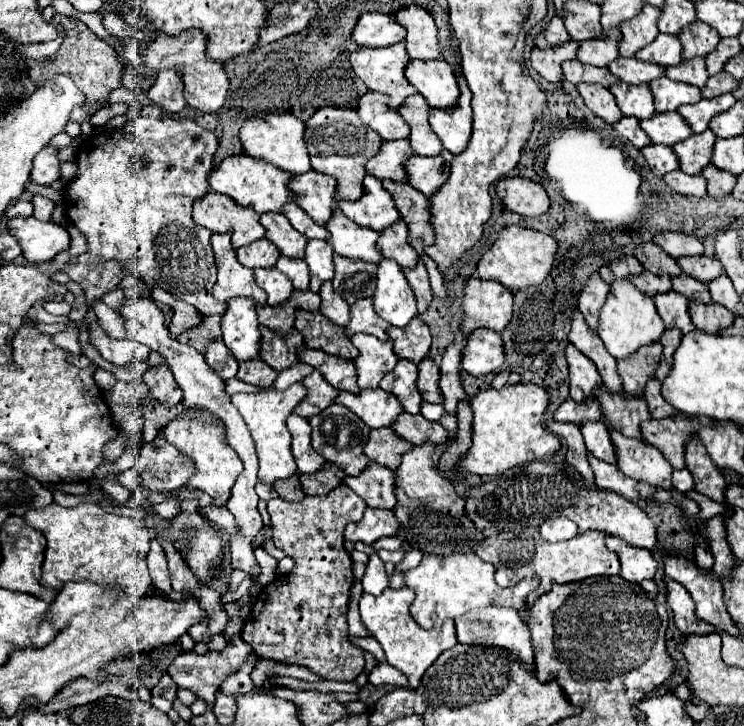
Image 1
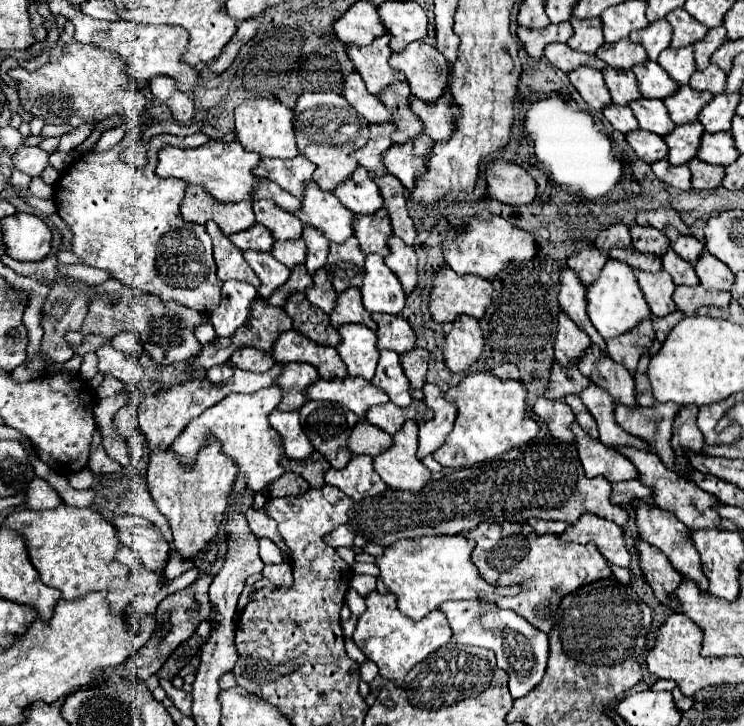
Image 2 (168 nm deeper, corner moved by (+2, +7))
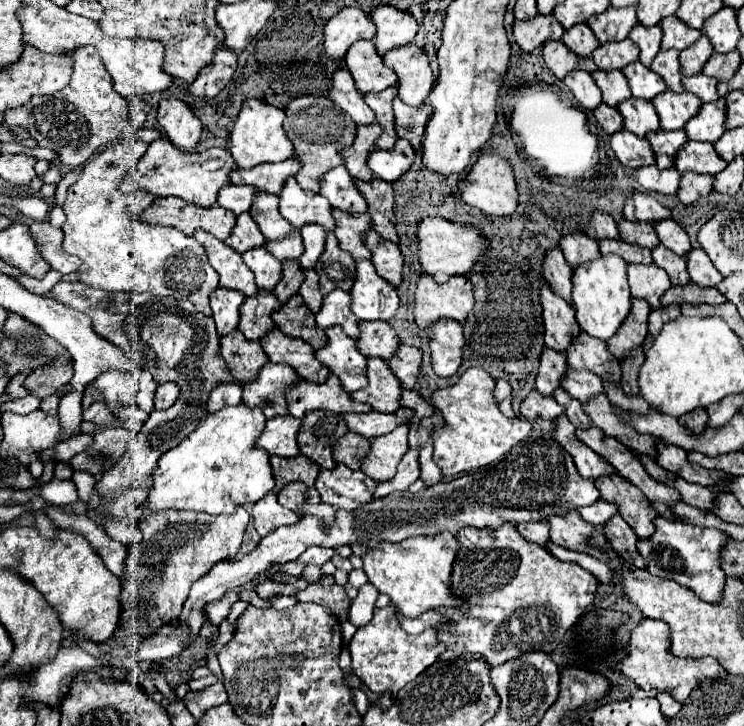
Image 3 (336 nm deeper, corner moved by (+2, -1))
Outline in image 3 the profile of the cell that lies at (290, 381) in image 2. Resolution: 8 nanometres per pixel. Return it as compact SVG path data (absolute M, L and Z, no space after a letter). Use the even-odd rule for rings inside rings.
M267 363L259 377L253 383L243 387L243 403L245 405L261 405L267 419L277 415L289 415L285 391L295 383L301 383L295 369L281 363Z

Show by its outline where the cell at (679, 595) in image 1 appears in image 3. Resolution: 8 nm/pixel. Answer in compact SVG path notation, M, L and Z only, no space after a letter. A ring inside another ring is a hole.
M615 515L611 517L607 523L605 523L605 535L607 539L611 541L613 549L625 559L629 561L631 565L635 565L637 569L645 569L645 559L641 557L641 553L637 551L637 543L639 543L639 537L635 535L635 531L621 519L621 515Z

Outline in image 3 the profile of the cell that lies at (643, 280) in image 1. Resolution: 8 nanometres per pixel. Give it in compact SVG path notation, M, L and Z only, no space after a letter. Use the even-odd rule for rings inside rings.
M601 241L599 249L601 249L601 255L615 253L615 255L623 257L627 263L643 263L643 265L653 263L649 249L643 249L643 247L637 247L637 245L627 245L623 241Z

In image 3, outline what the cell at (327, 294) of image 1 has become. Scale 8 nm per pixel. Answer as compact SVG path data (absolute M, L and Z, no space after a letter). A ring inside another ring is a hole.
M305 271L305 281L299 289L303 301L307 303L307 307L313 311L313 313L319 313L321 305L323 305L323 295L319 291L319 275L315 271Z

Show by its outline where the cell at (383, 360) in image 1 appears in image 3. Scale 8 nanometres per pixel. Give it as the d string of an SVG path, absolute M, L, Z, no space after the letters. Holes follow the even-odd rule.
M339 327L327 329L327 337L329 337L327 347L317 351L319 361L341 379L347 391L363 389L369 383L367 357L359 351L357 341L347 337Z

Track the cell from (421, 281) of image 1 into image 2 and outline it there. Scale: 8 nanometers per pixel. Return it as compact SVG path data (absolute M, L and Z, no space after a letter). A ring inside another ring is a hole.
M391 235L387 239L387 245L389 245L391 253L385 257L385 263L397 275L397 279L403 285L403 291L409 295L417 285L417 255L415 255L415 249L409 247L407 243L399 241L399 237L395 237L395 235Z

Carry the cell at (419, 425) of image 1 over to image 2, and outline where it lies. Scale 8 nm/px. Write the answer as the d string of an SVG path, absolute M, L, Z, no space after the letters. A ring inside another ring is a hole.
M385 403L385 405L375 405L371 409L367 409L365 413L365 421L367 423L375 423L379 429L387 431L389 435L397 433L405 419L411 419L411 417L417 417L417 411L413 407L397 407L393 403Z

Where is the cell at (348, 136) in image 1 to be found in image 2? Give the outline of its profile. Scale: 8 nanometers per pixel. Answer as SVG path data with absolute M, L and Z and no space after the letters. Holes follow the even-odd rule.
M303 93L299 95L293 113L293 129L299 153L317 167L313 181L323 191L335 189L341 181L351 177L353 169L357 167L353 151L363 147L369 139L367 119L359 117L359 113L355 113L355 109L339 93Z

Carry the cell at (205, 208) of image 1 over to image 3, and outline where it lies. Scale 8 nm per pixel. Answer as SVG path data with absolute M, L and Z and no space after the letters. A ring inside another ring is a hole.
M157 197L157 201L137 217L147 223L175 227L189 237L195 229L205 229L219 241L225 241L231 235L237 221L237 215L221 205L203 209L199 205L185 205L179 197Z

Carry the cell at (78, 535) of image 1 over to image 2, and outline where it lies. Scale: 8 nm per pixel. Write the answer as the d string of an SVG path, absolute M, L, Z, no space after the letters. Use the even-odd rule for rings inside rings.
M59 505L49 511L25 509L7 515L3 527L15 529L23 537L27 555L39 571L41 581L47 587L61 591L67 601L99 591L105 595L111 613L123 613L131 603L133 589L129 587L129 569L113 559L119 547L117 531L101 513L69 505Z

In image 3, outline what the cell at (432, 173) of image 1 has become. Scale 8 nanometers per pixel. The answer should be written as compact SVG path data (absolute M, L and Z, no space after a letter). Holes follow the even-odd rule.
M399 139L395 143L395 147L389 151L375 149L369 157L369 167L375 173L375 177L379 177L387 183L395 183L401 175L405 175L409 171L413 161L415 161L415 151L411 149L411 145L407 141Z

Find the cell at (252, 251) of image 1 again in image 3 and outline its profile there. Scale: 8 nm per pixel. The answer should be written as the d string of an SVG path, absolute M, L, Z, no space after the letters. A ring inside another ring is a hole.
M241 213L237 217L237 225L231 233L231 237L225 241L231 249L235 249L237 253L245 253L247 249L255 249L255 247L263 247L265 245L265 237L259 231L257 223L251 219L249 213Z

